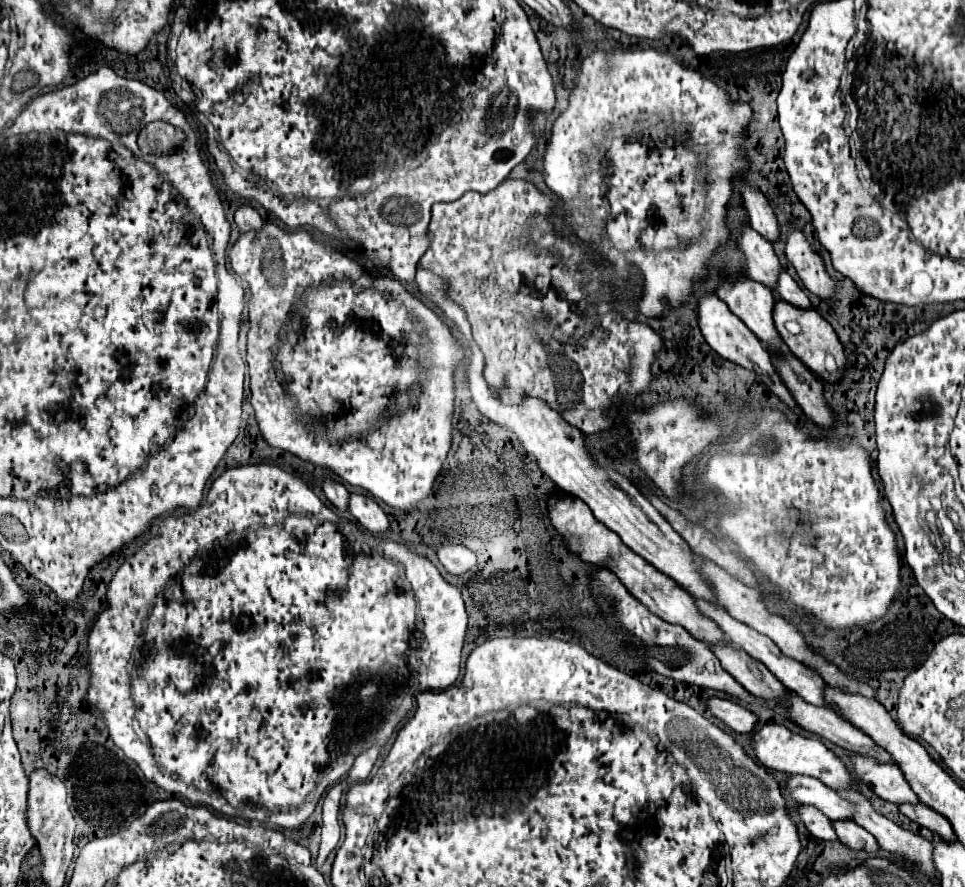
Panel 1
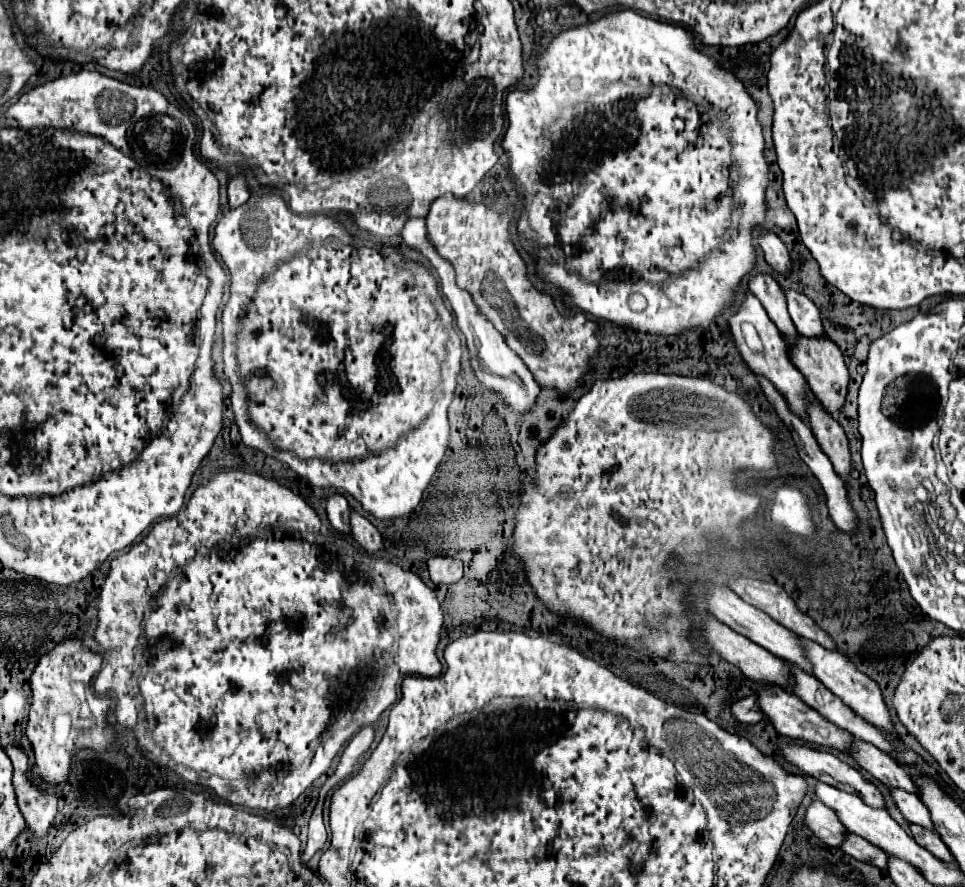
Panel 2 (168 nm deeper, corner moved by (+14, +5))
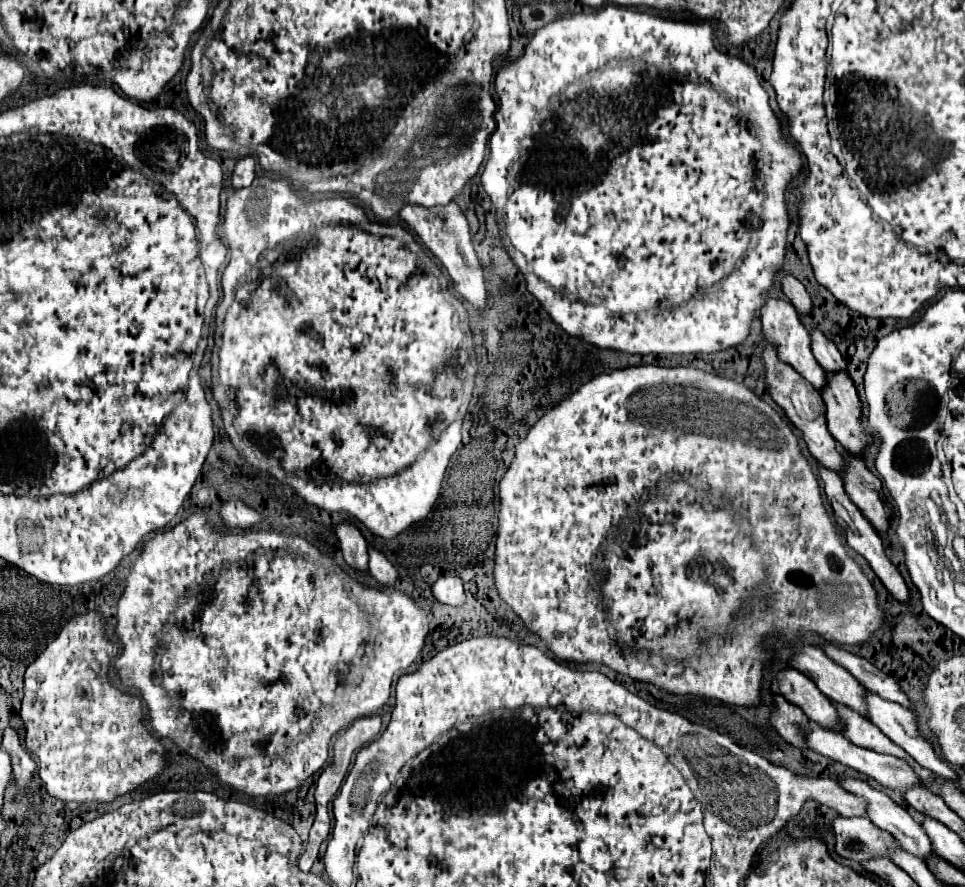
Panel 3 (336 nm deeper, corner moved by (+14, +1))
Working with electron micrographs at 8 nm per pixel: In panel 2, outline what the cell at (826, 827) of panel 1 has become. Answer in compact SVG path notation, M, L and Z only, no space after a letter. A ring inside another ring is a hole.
M814 801L806 809L804 821L814 831L814 835L830 847L840 847L848 835L848 829L844 827L844 823L840 823L838 815L820 801Z

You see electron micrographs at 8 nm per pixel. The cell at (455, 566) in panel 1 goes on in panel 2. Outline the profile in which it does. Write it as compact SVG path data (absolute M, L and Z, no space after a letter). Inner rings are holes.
M432 557L432 561L428 561L428 571L436 587L454 585L462 579L462 561L454 557Z

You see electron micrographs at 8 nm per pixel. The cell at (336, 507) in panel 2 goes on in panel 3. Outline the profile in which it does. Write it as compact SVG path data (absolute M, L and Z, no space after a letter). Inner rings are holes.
M348 521L340 523L334 527L334 533L338 537L338 545L344 553L344 561L360 571L368 569L368 543L364 539L364 535L360 533L360 529Z

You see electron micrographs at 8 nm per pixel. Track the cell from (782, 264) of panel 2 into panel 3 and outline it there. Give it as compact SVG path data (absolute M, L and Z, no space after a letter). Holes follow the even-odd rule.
M782 273L780 285L782 285L782 293L790 299L790 303L796 307L798 313L810 313L810 309L812 309L810 295L806 293L804 285L802 285L794 275Z

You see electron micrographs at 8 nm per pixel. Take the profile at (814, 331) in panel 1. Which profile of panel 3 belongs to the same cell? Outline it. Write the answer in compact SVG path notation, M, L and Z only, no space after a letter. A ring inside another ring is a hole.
M846 371L826 373L826 381L820 393L826 405L828 431L846 451L860 455L870 443L870 437L860 425L860 399L856 387Z

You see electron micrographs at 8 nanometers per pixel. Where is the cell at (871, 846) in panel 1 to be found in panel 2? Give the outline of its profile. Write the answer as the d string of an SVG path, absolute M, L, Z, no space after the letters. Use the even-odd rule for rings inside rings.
M850 833L848 839L842 845L842 851L848 853L848 855L852 855L854 859L864 861L868 865L874 865L874 867L878 867L882 871L888 869L888 855L882 849L876 849L872 843L868 843L866 839L862 839L860 835Z

